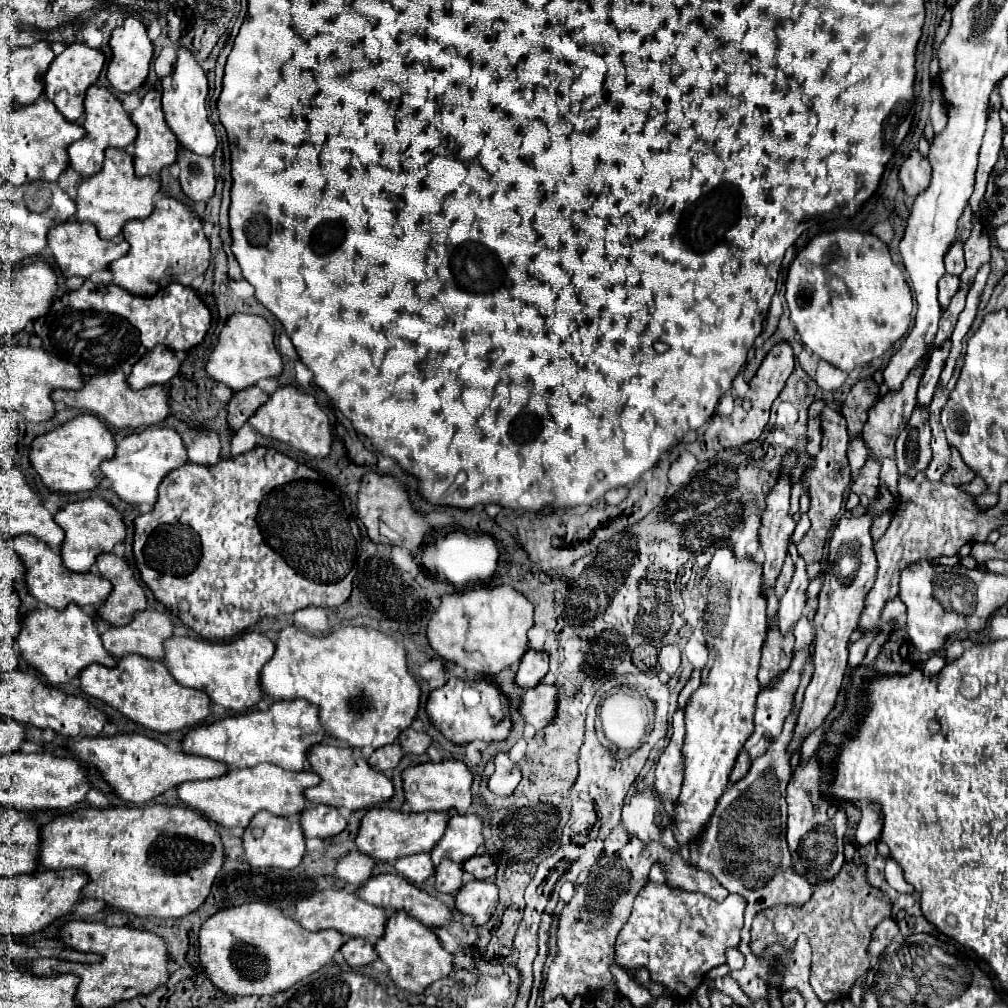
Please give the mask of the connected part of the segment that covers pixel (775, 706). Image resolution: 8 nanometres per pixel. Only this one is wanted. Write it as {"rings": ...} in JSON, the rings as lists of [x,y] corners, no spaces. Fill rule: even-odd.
{"rings":[[[805,648],[803,652],[797,652],[791,660],[791,666],[773,686],[767,686],[757,696],[757,710],[755,710],[755,730],[751,738],[745,742],[745,750],[751,758],[757,754],[763,754],[769,746],[769,742],[781,734],[785,716],[791,710],[793,694],[801,680],[801,668],[805,664],[805,658],[809,656],[811,648]]]}

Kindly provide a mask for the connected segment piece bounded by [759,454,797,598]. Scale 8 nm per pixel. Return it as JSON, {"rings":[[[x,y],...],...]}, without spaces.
{"rings":[[[789,454],[783,462],[783,472],[781,472],[781,478],[777,480],[777,484],[773,486],[773,490],[767,494],[767,506],[763,510],[763,516],[761,516],[761,528],[759,528],[759,542],[761,542],[761,548],[765,552],[765,562],[763,562],[763,588],[761,588],[761,594],[767,598],[767,590],[775,586],[775,580],[781,572],[781,566],[783,566],[783,560],[787,556],[787,546],[789,546],[789,536],[793,534],[795,530],[795,520],[787,514],[789,512],[789,492],[791,492],[791,484],[789,484],[789,474],[795,466],[795,454]]]}

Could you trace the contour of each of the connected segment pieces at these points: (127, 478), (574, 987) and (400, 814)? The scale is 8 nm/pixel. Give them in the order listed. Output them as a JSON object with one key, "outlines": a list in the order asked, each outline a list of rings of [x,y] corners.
{"outlines":[[[[151,426],[143,432],[125,436],[117,442],[115,456],[101,462],[101,472],[111,480],[111,488],[131,504],[155,504],[157,502],[157,488],[161,480],[175,468],[187,462],[187,450],[181,442],[181,436],[167,426]]],[[[633,838],[615,856],[601,858],[595,876],[591,876],[583,886],[579,886],[573,900],[563,908],[557,930],[559,954],[549,966],[549,974],[543,988],[545,1002],[557,996],[563,996],[567,1002],[571,1002],[575,994],[597,994],[611,984],[613,976],[609,972],[609,966],[613,964],[615,938],[629,918],[633,898],[637,896],[641,886],[645,886],[649,870],[657,862],[661,862],[661,868],[665,870],[665,874],[669,874],[671,886],[687,890],[705,890],[705,894],[709,894],[717,902],[723,902],[729,896],[727,888],[723,888],[713,874],[697,870],[697,866],[687,864],[683,858],[671,858],[671,852],[661,842],[643,844],[641,840]]],[[[373,808],[363,816],[355,844],[359,852],[369,854],[377,860],[383,860],[383,862],[399,860],[403,856],[429,852],[443,838],[447,824],[449,824],[449,814],[445,812],[411,812],[411,810]]]]}

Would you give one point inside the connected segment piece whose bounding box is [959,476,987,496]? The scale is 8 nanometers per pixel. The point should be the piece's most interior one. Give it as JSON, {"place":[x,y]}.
{"place":[976,486]}

